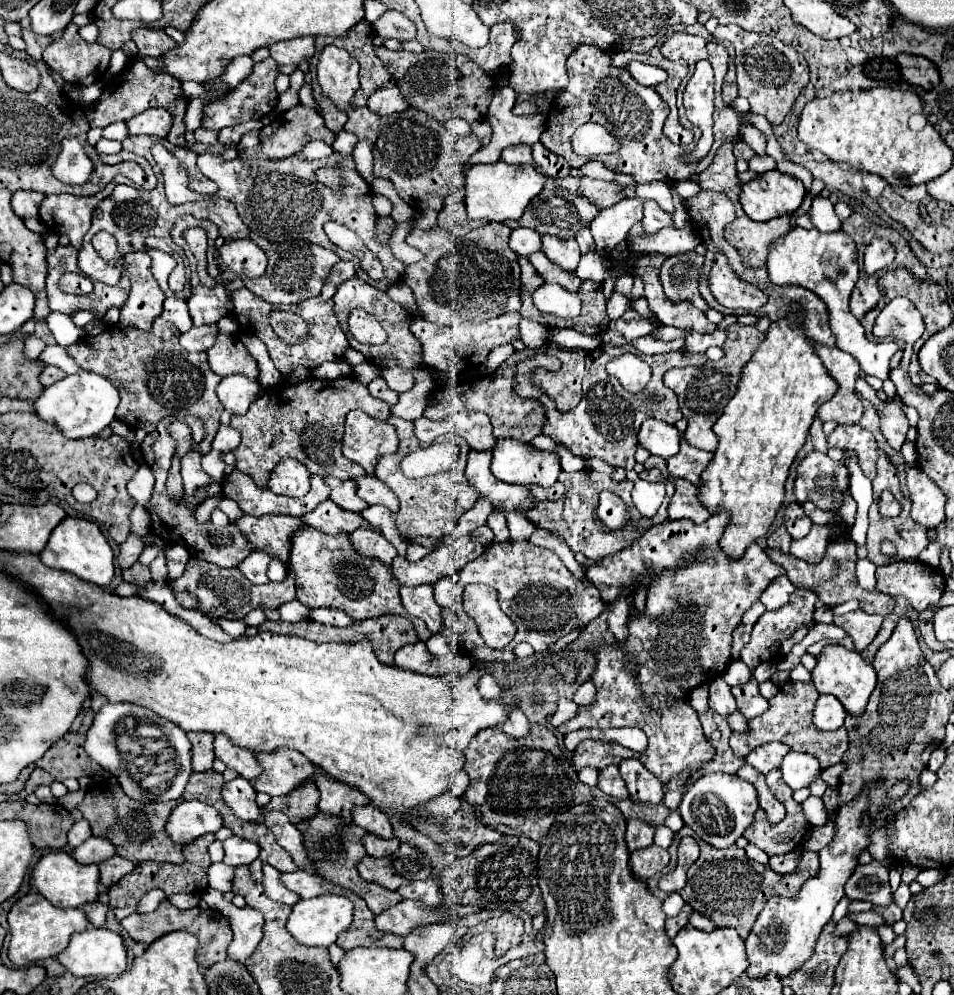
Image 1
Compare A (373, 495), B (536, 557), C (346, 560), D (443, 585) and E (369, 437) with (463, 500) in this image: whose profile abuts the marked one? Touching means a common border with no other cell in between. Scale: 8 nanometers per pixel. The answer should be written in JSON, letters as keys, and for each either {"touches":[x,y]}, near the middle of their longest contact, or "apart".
{"A":{"touches":[391,491]},"B":"apart","C":"apart","D":"apart","E":{"touches":[390,453]}}

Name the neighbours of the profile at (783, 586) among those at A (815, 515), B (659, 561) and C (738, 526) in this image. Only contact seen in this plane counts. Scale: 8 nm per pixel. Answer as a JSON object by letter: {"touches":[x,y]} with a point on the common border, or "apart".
{"A":"apart","B":{"touches":[769,583]},"C":"apart"}

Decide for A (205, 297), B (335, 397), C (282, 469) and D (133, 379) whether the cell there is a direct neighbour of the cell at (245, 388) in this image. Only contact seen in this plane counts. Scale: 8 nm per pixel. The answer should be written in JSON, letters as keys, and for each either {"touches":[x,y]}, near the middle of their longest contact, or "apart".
{"A":"apart","B":{"touches":[249,406]},"C":"apart","D":{"touches":[218,397]}}

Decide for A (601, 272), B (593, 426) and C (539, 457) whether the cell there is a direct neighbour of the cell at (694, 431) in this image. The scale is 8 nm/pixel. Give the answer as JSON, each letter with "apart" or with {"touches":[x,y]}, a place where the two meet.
{"A":"apart","B":{"touches":[675,392]},"C":"apart"}

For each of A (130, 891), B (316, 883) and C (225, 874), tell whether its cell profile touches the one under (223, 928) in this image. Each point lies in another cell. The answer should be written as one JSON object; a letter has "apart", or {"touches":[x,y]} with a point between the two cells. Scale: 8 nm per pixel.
{"A":{"touches":[127,915]},"B":"apart","C":"apart"}

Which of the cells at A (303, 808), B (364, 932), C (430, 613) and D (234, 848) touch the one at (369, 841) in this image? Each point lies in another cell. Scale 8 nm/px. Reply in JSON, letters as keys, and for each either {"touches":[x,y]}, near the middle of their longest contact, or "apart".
{"A":"apart","B":"apart","C":"apart","D":"apart"}

